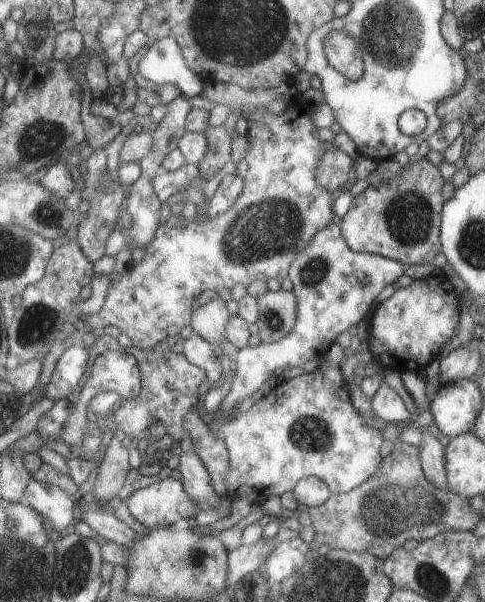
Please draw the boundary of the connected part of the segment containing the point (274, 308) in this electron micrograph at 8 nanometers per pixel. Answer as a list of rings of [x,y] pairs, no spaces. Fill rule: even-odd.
[[[268,291],[258,297],[260,305],[260,321],[258,337],[262,343],[278,343],[296,329],[298,319],[298,299],[294,291]]]

